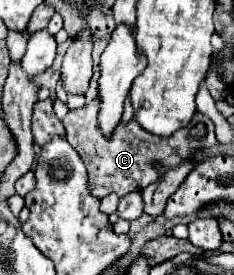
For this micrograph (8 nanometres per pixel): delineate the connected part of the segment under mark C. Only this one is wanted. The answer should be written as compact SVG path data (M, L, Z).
M95 98L93 102L85 104L79 110L71 110L63 118L65 138L77 150L77 154L81 156L81 160L83 160L83 164L87 168L89 190L97 198L103 198L103 196L107 196L111 192L115 192L119 198L123 198L129 192L139 192L141 188L147 188L151 182L157 182L159 176L157 176L157 172L153 168L155 160L175 168L175 166L179 166L183 162L189 162L197 148L217 144L213 128L211 128L211 132L207 132L209 134L207 140L189 140L189 126L183 128L183 130L177 130L169 138L159 138L159 136L147 134L135 120L131 120L129 124L119 122L119 126L115 128L115 134L109 140L105 140L103 134L99 134L99 130L95 128L97 104L99 104L99 98Z

